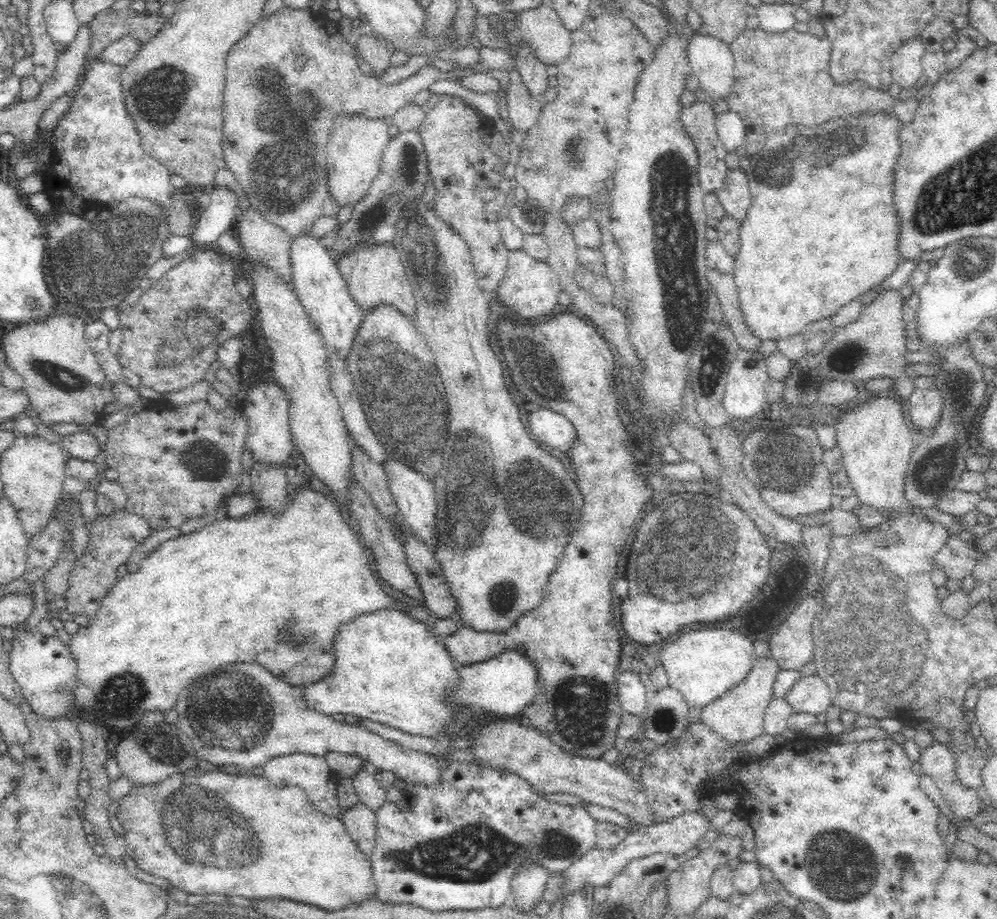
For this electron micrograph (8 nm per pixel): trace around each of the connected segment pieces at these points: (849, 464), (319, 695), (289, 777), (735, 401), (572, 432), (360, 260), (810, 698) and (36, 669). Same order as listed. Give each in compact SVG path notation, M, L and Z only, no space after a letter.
M889 388L881 394L874 394L868 400L853 404L853 408L842 412L842 416L833 414L837 445L842 450L843 466L852 481L854 494L859 497L862 505L872 505L886 511L907 512L909 505L904 499L904 480L907 467L915 447L913 431L905 412L906 398L897 392L891 394Z
M398 607L360 612L354 620L342 622L332 638L334 666L326 676L307 683L308 702L331 716L352 714L408 734L440 738L439 731L456 712L440 701L440 690L456 673L454 661L430 626Z
M292 753L278 754L266 760L262 765L262 776L266 777L276 787L299 786L308 797L308 800L315 805L320 812L328 812L330 804L334 804L334 782L331 781L330 767L327 757L322 754Z
M741 349L730 364L723 398L733 422L736 422L736 418L760 415L766 405L769 381L765 357L758 352Z
M546 408L528 414L526 420L532 436L546 448L554 446L562 452L572 452L578 433L567 416Z
M394 246L360 249L340 262L339 271L344 288L360 312L368 314L379 306L392 307L413 322L416 316L415 292Z
M816 673L801 676L785 697L795 712L822 714L830 708L829 686Z
M28 622L12 624L12 648L6 653L8 668L14 680L22 688L28 704L39 715L47 718L70 717L74 715L71 707L72 686L76 663L70 657L66 645L59 637L45 636L37 627L30 628Z

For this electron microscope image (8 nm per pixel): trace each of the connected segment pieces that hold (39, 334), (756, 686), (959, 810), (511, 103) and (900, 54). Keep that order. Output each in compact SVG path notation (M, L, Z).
M50 314L43 320L10 325L2 340L7 364L22 376L23 389L44 425L60 422L96 425L106 415L104 404L116 402L113 383L107 379L86 335L85 322L78 316Z
M756 656L749 673L744 680L730 688L714 702L702 708L699 717L716 732L725 736L732 743L748 743L765 732L765 712L774 696L774 683L782 670L778 661L772 658Z
M934 741L922 749L919 762L922 774L928 775L937 784L955 818L966 821L980 810L981 789L964 786L954 770L954 755L949 746Z
M510 72L510 86L506 91L503 102L503 113L509 116L508 122L516 132L526 132L534 128L540 118L543 105L532 98L528 89L522 83L519 72Z
M920 38L903 41L891 57L893 82L902 87L915 84L924 73L924 56L926 46Z

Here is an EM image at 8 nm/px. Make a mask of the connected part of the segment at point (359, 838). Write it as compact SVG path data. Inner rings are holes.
M358 800L354 806L340 811L338 818L358 843L360 850L369 854L374 846L375 810L366 802Z

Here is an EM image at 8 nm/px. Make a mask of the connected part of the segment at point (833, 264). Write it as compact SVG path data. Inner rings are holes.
M869 106L860 113L852 113L849 116L832 116L832 120L824 120L824 124L812 124L812 128L798 128L796 136L785 143L780 149L769 147L759 151L751 157L749 170L745 171L749 180L749 191L751 192L751 204L747 210L747 217L741 222L740 242L741 249L735 260L735 283L741 300L741 309L747 320L747 325L763 341L776 339L785 340L802 332L802 329L812 321L821 321L833 317L843 306L854 302L858 296L876 288L882 284L888 276L894 272L906 257L900 252L900 241L903 235L900 215L894 206L894 192L896 187L895 166L902 156L902 145L900 144L900 132L904 130L904 122L896 116L894 110L878 111L876 106Z

